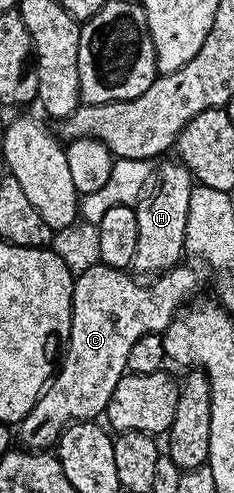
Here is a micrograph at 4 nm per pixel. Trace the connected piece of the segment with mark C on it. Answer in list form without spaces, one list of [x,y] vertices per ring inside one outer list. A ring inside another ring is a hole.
[[[100,263],[75,277],[69,344],[45,392],[19,423],[20,444],[26,450],[48,450],[74,421],[93,421],[104,414],[111,391],[127,372],[127,355],[135,339],[148,333],[164,334],[183,306],[194,300],[197,277],[181,268],[154,276],[150,285],[136,285],[126,270]]]

